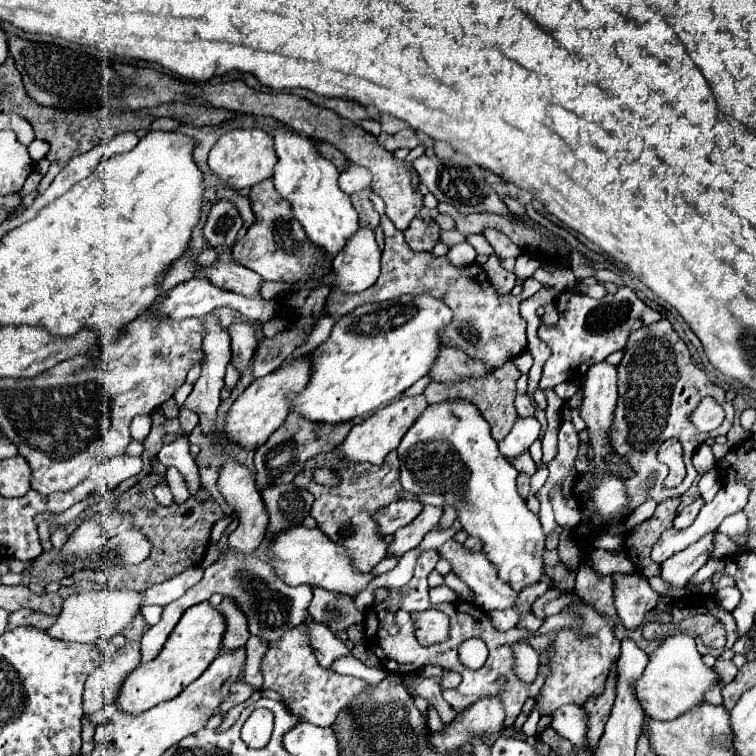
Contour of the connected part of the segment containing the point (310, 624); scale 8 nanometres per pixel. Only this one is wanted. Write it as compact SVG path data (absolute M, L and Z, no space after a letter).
M311 616L305 618L305 624L309 628L311 648L315 650L315 656L323 668L329 668L335 658L349 654L349 648L339 638L335 638L335 634L325 624L313 622Z

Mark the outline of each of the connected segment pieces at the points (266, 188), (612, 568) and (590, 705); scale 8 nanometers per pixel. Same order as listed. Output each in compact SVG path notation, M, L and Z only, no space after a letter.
M267 178L259 182L257 186L253 186L249 200L255 212L255 224L247 230L245 238L233 246L235 262L257 272L267 282L295 284L305 274L311 274L311 270L315 270L315 264L318 264L317 260L319 261L321 255L309 242L303 226L291 216L289 202L281 198L277 190L273 188L273 180Z
M593 550L589 556L589 564L595 572L611 576L615 572L633 574L636 572L635 565L629 560L627 553L609 554L605 550Z
M615 670L611 672L611 678L607 680L605 692L597 698L589 698L583 704L583 710L587 712L587 720L589 720L587 722L587 746L591 746L591 748L597 746L597 742L603 734L603 728L607 724L613 702L615 702Z

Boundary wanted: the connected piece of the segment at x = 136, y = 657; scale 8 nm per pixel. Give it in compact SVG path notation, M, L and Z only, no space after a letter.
M127 640L123 648L119 648L119 652L109 660L103 662L85 682L85 690L83 690L83 712L85 714L93 714L99 708L105 706L105 702L113 700L117 694L119 684L123 682L123 678L141 662L141 654L139 654L139 640Z

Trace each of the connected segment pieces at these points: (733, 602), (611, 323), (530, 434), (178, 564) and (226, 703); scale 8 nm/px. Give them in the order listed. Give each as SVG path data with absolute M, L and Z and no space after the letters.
M735 586L717 590L717 604L721 608L725 608L727 612L733 612L735 606L739 606L739 602L741 602L741 594L739 594L739 590Z
M623 286L623 292L619 292L617 296L609 294L603 300L595 300L585 294L571 294L567 290L559 296L555 306L561 314L559 322L551 328L539 328L539 338L551 348L551 356L543 366L543 376L539 382L545 388L557 386L559 382L571 382L573 378L583 378L589 366L605 360L611 352L621 350L621 338L617 332L631 334L641 326L661 320L661 314L641 302L637 294L627 286Z
M535 416L517 418L517 422L511 428L511 432L507 434L507 438L503 442L499 442L499 450L505 456L519 456L525 450L529 450L529 446L539 438L539 430L541 430L541 424Z
M149 474L137 486L133 486L131 490L127 490L125 494L121 494L117 498L119 510L135 512L135 528L141 528L145 532L145 536L153 544L153 550L151 550L151 556L143 564L137 564L131 568L121 568L113 576L109 576L109 588L111 590L129 588L129 590L141 590L143 592L151 584L165 582L165 580L173 578L175 574L181 574L183 570L187 570L191 566L199 566L205 552L207 552L207 546L209 546L211 528L215 526L217 520L225 518L223 510L219 508L219 504L211 498L211 494L205 488L201 488L197 496L191 496L181 506L157 504L157 500L153 496L153 486L159 482L159 478L161 478L159 474Z
M235 682L229 690L229 696L219 704L219 710L215 710L215 714L225 714L229 708L233 708L235 704L241 704L245 700L249 700L253 696L253 688L247 682Z

